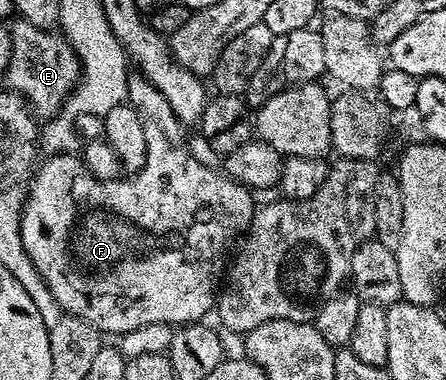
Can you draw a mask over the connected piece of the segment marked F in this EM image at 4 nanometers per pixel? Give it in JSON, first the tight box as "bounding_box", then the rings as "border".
{"bounding_box":[21,75,256,335],"border":[[[134,75],[126,82],[126,91],[128,94],[129,104],[138,110],[140,115],[140,123],[144,126],[144,135],[148,143],[148,151],[146,152],[146,166],[139,169],[137,173],[127,176],[125,179],[116,181],[97,181],[90,173],[90,168],[83,163],[81,156],[74,153],[61,153],[59,155],[50,155],[37,166],[36,172],[33,174],[32,180],[28,185],[28,196],[25,198],[25,204],[22,207],[21,215],[21,235],[23,249],[27,255],[31,257],[32,263],[36,267],[47,286],[51,289],[52,295],[56,299],[56,303],[62,309],[63,314],[78,317],[81,321],[92,323],[92,327],[96,327],[99,333],[103,335],[121,335],[128,331],[136,331],[141,325],[168,325],[171,327],[181,327],[191,323],[198,323],[203,320],[202,317],[206,312],[213,310],[216,305],[216,285],[214,289],[214,280],[219,277],[224,269],[224,261],[222,265],[222,256],[226,253],[226,248],[230,245],[230,240],[234,236],[245,234],[246,228],[250,225],[250,221],[254,217],[256,201],[253,201],[251,190],[246,186],[238,184],[237,180],[226,176],[225,172],[209,169],[202,161],[197,161],[190,154],[190,149],[186,146],[186,141],[182,138],[184,126],[178,120],[176,111],[172,111],[172,107],[168,107],[168,99],[164,99],[164,95],[160,95],[160,91],[156,91],[156,87],[152,87],[150,80],[141,75]]]}

